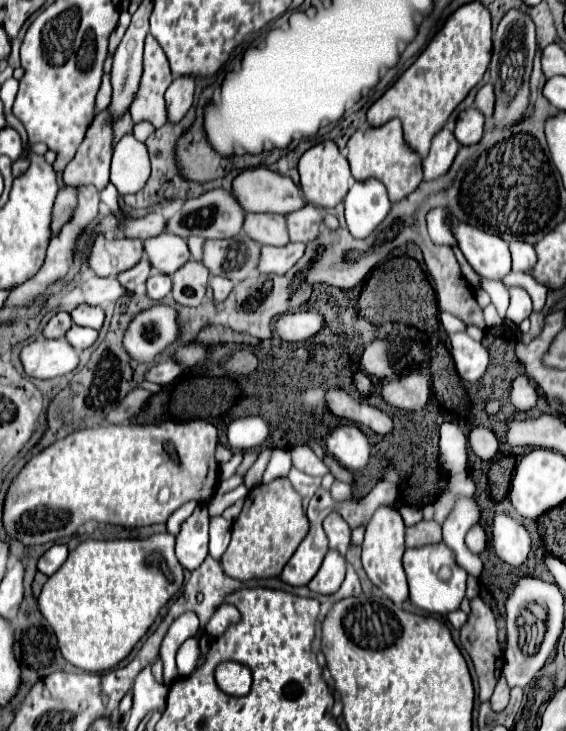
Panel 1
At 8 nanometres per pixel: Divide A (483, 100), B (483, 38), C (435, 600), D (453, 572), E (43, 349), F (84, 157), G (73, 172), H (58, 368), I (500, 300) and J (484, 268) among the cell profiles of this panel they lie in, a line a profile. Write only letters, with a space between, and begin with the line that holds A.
A
B
C D
E H
F G
I
J

